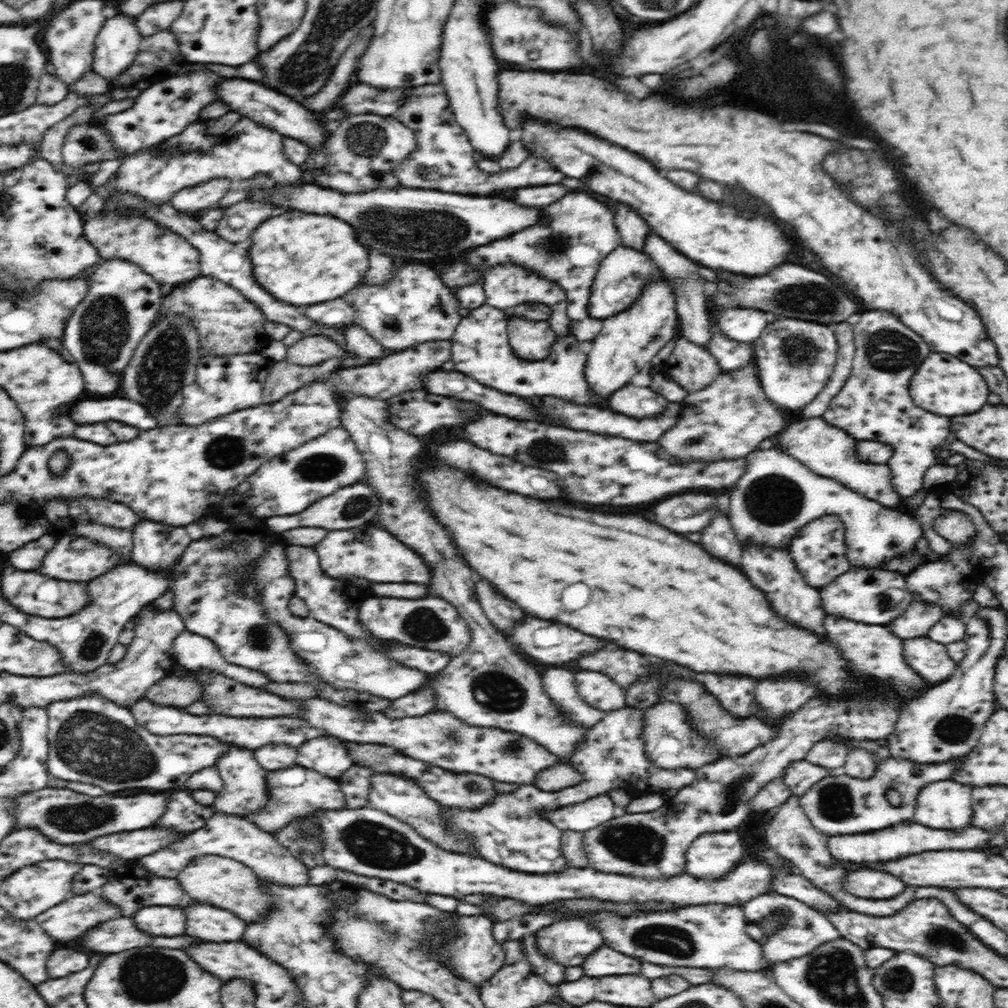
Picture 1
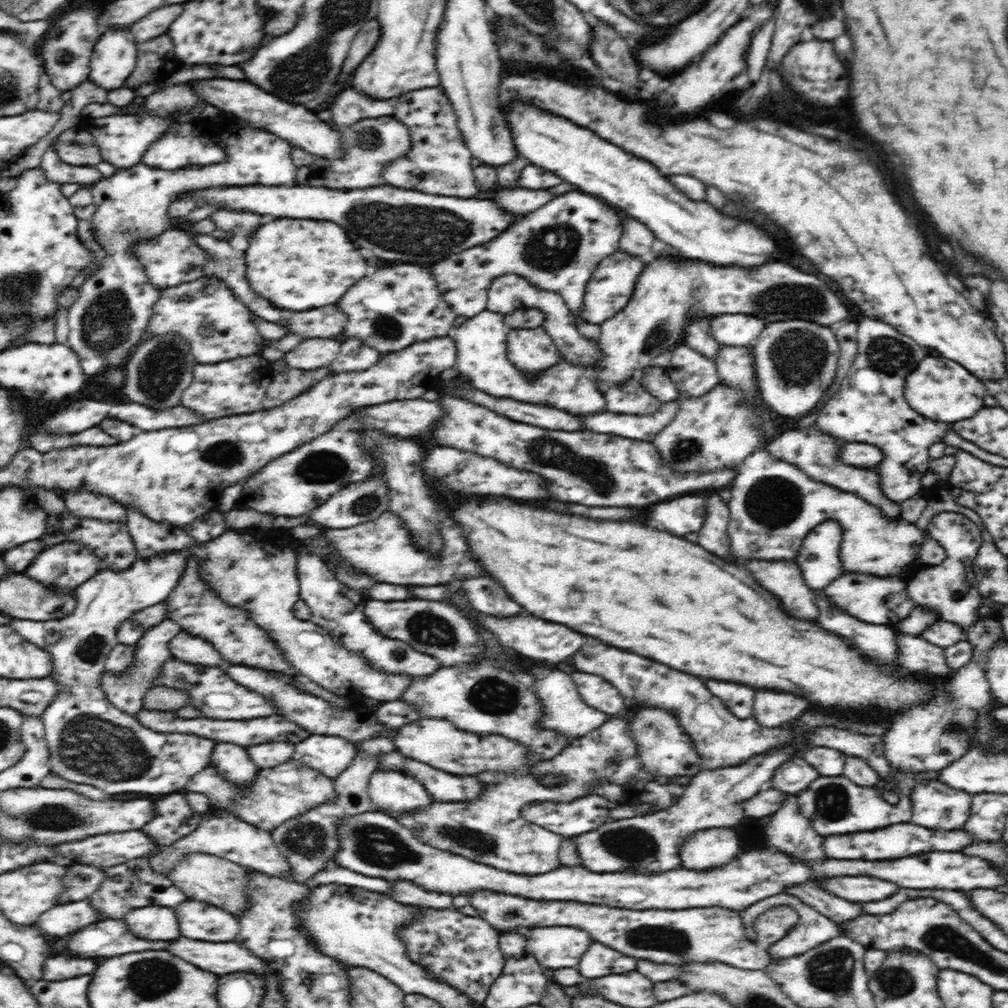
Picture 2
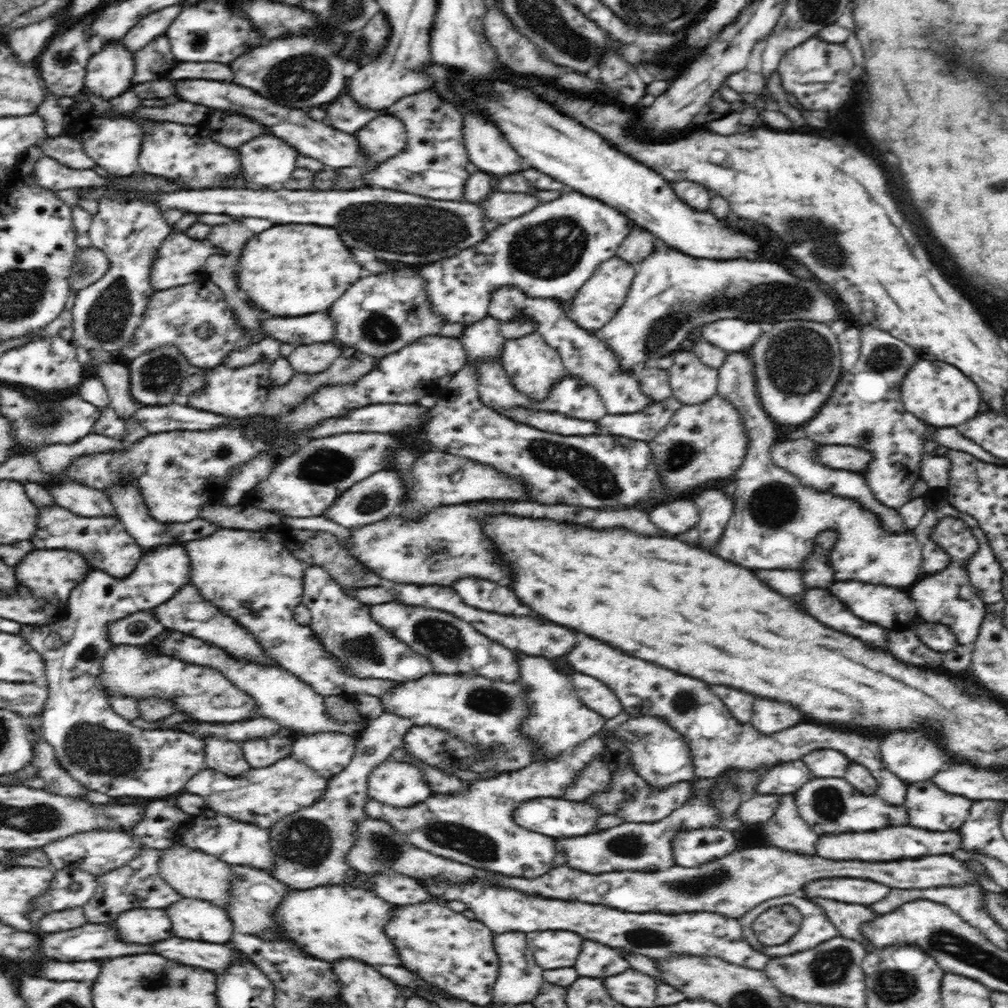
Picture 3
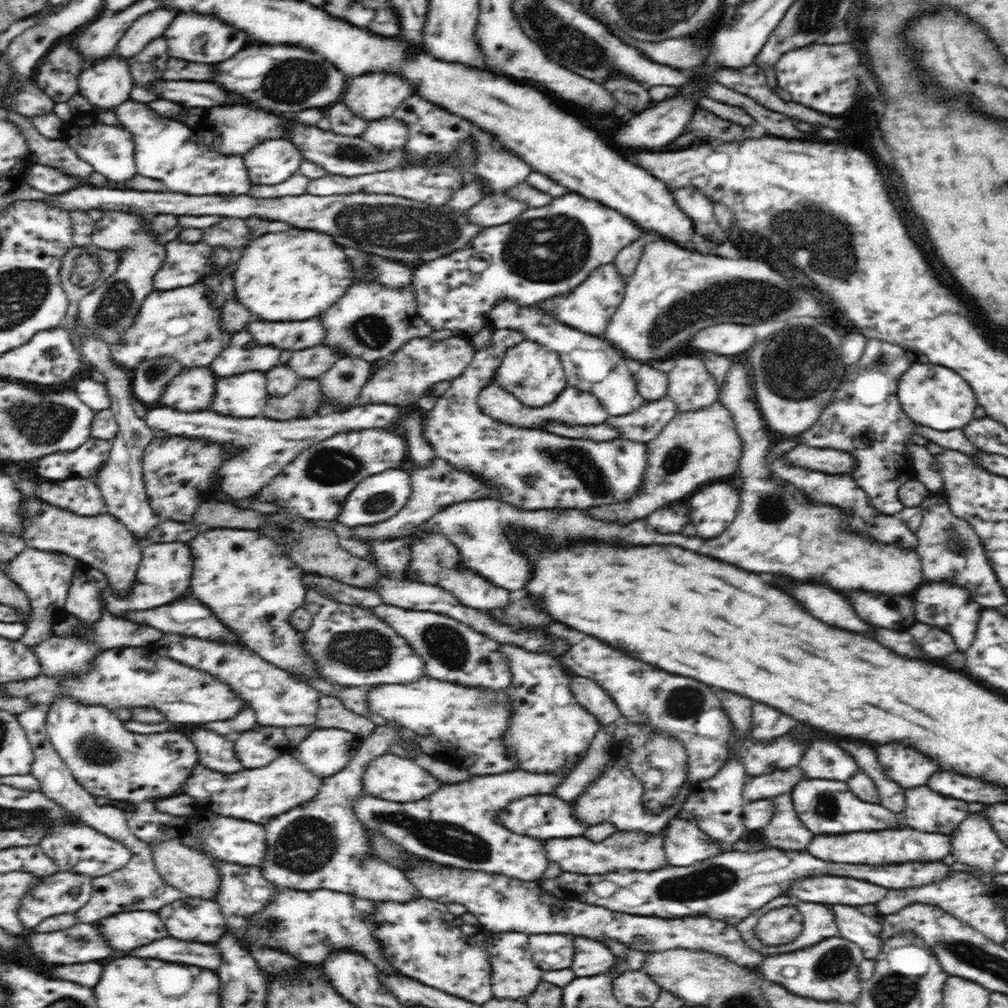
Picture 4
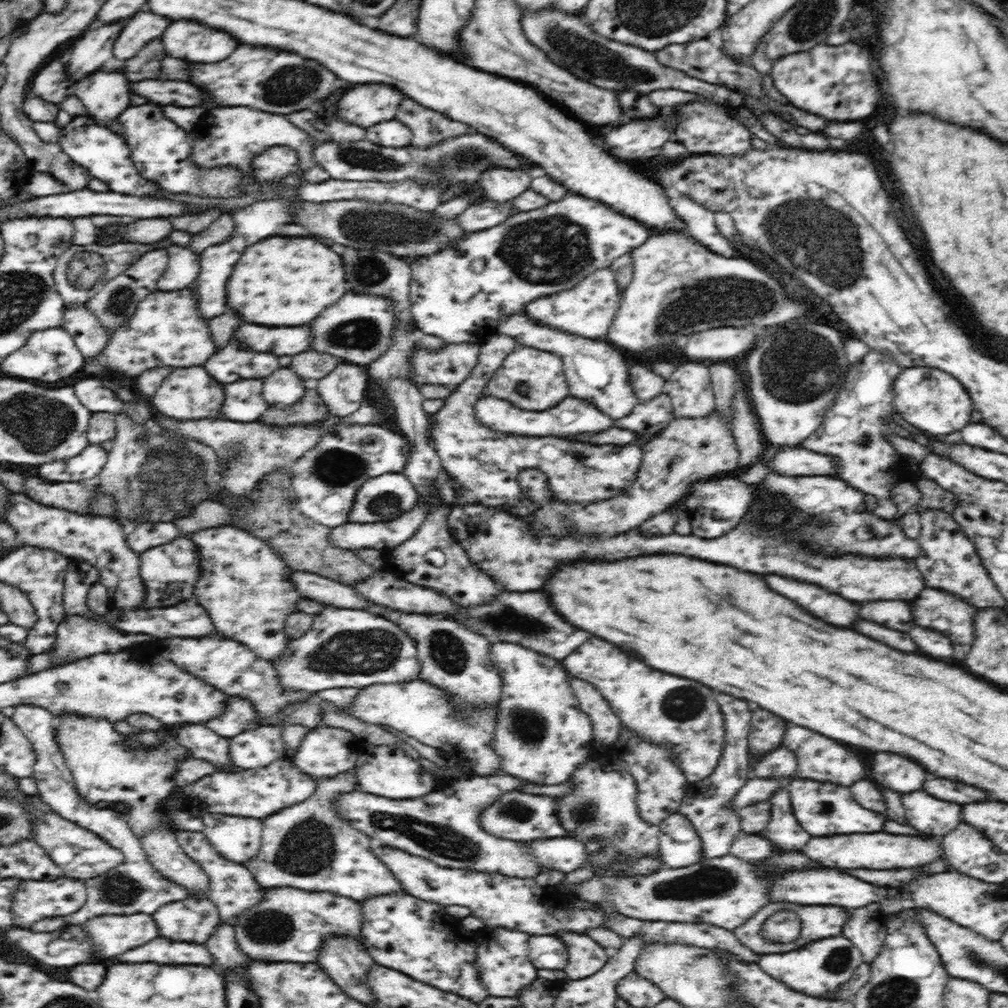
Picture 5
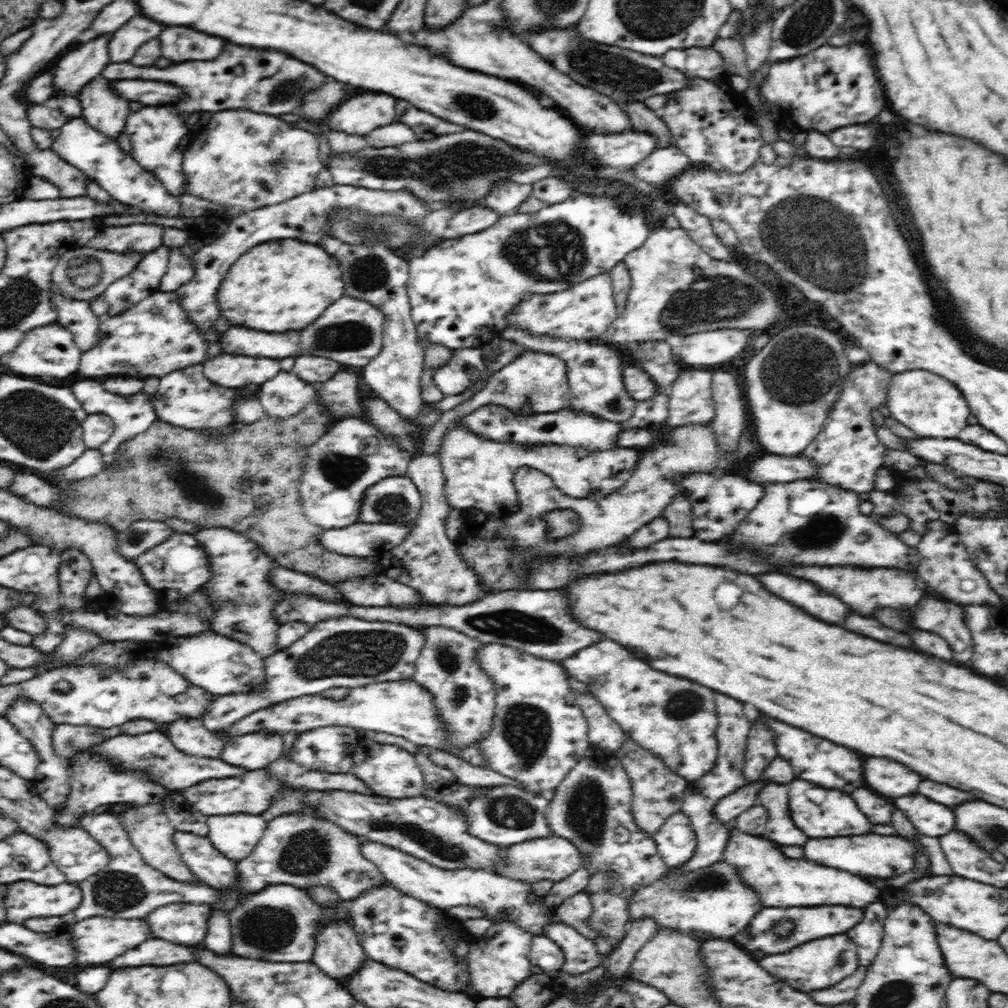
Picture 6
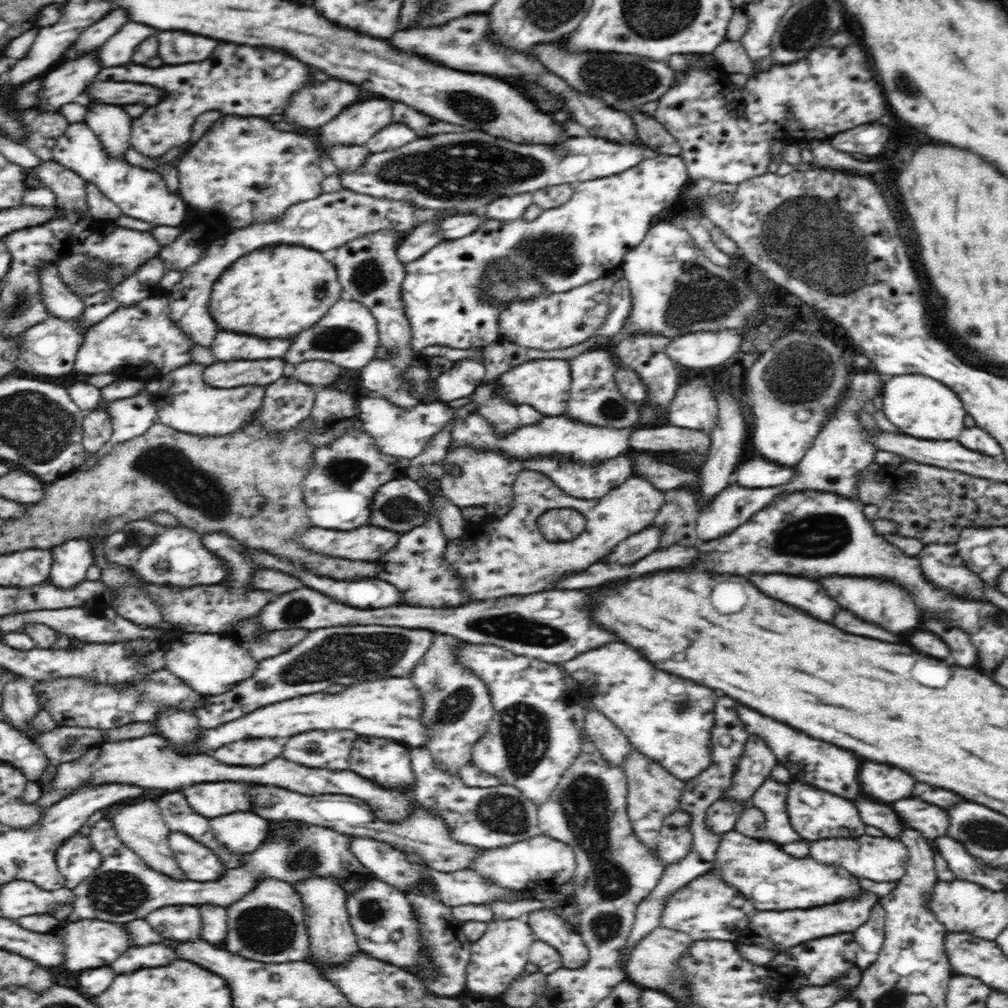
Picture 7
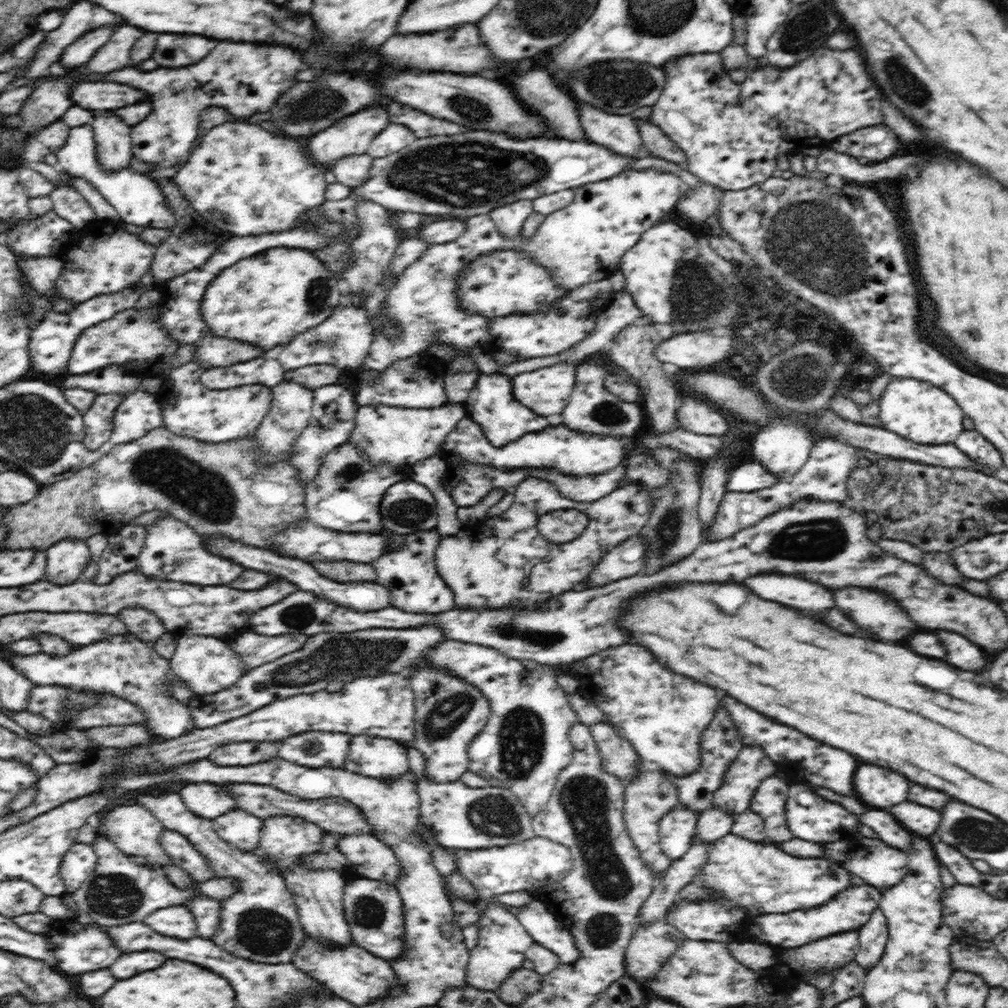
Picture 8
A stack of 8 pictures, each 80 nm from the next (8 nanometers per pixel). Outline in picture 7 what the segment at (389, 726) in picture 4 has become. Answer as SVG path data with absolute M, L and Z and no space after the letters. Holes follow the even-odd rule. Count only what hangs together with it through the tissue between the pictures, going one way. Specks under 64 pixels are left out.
M102 818L93 824L89 835L93 847L101 854L102 862L73 889L75 900L72 922L96 918L104 922L124 924L136 918L146 918L152 910L170 904L218 904L228 908L252 892L258 879L274 878L292 884L315 876L334 877L340 881L346 896L356 888L362 888L361 884L379 879L352 854L349 849L350 836L300 820L282 820L276 823L280 825L280 830L269 830L264 842L246 856L242 866L228 869L218 880L196 882L176 880L148 867L138 854L121 844L113 829L113 822Z

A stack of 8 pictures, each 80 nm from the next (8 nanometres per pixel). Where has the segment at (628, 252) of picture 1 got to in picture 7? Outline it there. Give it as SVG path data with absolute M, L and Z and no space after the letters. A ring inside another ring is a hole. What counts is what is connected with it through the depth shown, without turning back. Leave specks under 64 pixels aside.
M602 277L568 292L542 292L536 298L514 302L500 311L499 340L510 341L530 350L560 350L595 336L610 310L609 298L614 281Z

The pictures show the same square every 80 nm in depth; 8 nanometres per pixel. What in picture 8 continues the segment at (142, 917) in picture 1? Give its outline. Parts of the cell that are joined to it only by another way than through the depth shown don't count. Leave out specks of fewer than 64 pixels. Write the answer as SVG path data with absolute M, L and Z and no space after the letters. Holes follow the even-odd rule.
M70 924L68 930L54 930L50 942L56 946L54 954L48 958L50 966L56 966L68 974L86 974L92 970L108 968L120 950L112 944L108 934L100 926L80 926Z

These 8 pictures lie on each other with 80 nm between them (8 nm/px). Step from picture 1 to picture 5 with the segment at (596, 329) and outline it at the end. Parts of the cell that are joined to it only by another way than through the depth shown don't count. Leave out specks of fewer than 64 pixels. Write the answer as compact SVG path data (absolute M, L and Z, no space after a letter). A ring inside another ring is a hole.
M568 194L566 198L549 202L534 211L516 212L498 226L468 233L452 247L410 260L409 299L414 325L419 335L432 334L442 338L446 344L483 344L490 334L497 332L500 318L521 312L537 298L570 290L592 272L609 268L614 260L644 244L651 234L650 228L638 220L618 214L598 200L588 200L576 194ZM476 260L484 264L480 272L472 270Z

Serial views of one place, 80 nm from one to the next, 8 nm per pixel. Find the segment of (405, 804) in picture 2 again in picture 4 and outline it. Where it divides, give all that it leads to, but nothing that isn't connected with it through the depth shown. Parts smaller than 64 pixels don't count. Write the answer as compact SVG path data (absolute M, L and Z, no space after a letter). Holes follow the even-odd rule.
M388 751L374 758L369 764L362 776L363 790L368 795L397 803L411 803L426 798L428 794L440 788L440 782L429 771L418 766L414 758L410 760L408 757L403 758Z

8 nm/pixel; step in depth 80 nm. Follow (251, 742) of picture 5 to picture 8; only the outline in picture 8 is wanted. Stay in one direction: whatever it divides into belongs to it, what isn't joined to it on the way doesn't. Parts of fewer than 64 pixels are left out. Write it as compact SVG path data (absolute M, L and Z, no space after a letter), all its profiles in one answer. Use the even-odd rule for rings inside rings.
M262 742L262 744L226 744L216 748L208 760L218 766L248 766L270 760L278 756L278 748L282 742Z

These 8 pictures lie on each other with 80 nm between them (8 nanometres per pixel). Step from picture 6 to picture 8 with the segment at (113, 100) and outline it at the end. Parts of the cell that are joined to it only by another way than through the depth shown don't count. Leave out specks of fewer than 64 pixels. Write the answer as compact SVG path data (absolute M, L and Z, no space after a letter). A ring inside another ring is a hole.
M114 110L108 112L100 111L95 116L91 125L95 134L96 143L96 160L104 172L116 172L122 168L130 167L130 159L132 154L131 128L123 120L120 120L114 113Z

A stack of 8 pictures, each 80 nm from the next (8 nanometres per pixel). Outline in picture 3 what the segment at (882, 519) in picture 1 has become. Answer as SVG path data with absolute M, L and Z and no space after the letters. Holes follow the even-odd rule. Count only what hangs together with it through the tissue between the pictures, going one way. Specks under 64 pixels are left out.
M742 351L728 352L724 364L717 371L717 394L729 400L742 414L750 446L739 470L731 478L736 482L732 520L728 522L720 544L710 552L750 570L802 570L804 560L811 556L818 532L834 530L836 544L828 556L834 580L856 580L906 590L920 579L923 574L922 545L912 529L890 534L881 527L873 512L855 500L802 485L798 477L773 463L770 450L776 444L778 432L776 423L768 417L759 401L752 360Z

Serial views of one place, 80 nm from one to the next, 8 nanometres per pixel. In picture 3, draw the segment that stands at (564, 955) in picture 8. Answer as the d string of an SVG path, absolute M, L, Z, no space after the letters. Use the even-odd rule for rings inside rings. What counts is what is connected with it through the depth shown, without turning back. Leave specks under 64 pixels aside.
M584 939L581 944L582 952L578 956L576 966L579 977L606 978L624 972L630 968L630 964L620 954L618 949L608 948L604 944L594 944L588 939Z

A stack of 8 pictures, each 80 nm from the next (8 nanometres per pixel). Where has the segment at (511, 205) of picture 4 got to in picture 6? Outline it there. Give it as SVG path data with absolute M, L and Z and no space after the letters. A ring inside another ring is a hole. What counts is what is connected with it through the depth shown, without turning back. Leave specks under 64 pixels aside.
M473 205L468 210L462 210L462 212L452 215L445 228L444 239L455 239L486 230L498 220L498 217L500 217L498 213L489 207Z

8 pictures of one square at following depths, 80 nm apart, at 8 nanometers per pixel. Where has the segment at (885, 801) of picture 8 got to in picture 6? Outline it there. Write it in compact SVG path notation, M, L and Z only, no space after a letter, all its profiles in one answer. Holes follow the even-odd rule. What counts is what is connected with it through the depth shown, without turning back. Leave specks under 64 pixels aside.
M868 758L864 762L864 780L870 784L868 788L888 798L914 794L922 782L916 772L886 758Z

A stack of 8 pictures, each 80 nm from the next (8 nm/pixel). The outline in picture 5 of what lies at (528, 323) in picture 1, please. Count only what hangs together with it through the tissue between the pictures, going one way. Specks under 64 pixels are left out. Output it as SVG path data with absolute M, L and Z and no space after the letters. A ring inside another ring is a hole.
M518 346L506 356L501 367L482 389L479 398L497 396L502 400L509 400L522 410L541 412L552 406L558 407L569 395L563 362L558 355L529 346Z

